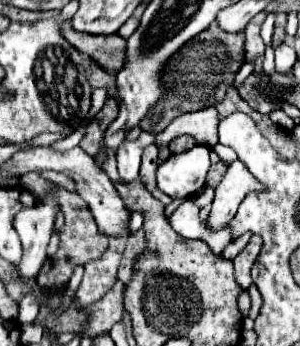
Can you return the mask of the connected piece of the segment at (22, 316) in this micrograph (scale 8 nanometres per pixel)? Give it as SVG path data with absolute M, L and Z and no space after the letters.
M27 294L25 300L19 302L19 322L21 324L31 324L39 314L39 306L31 294Z

